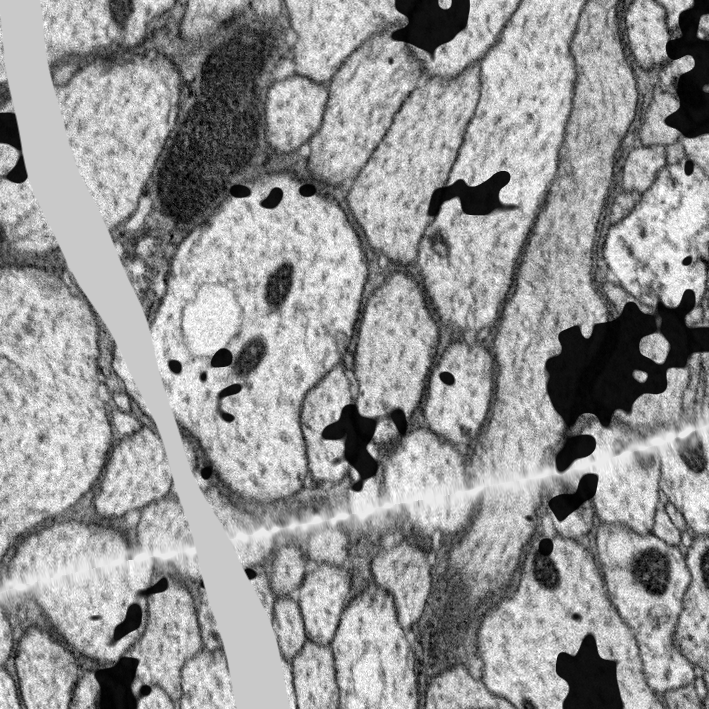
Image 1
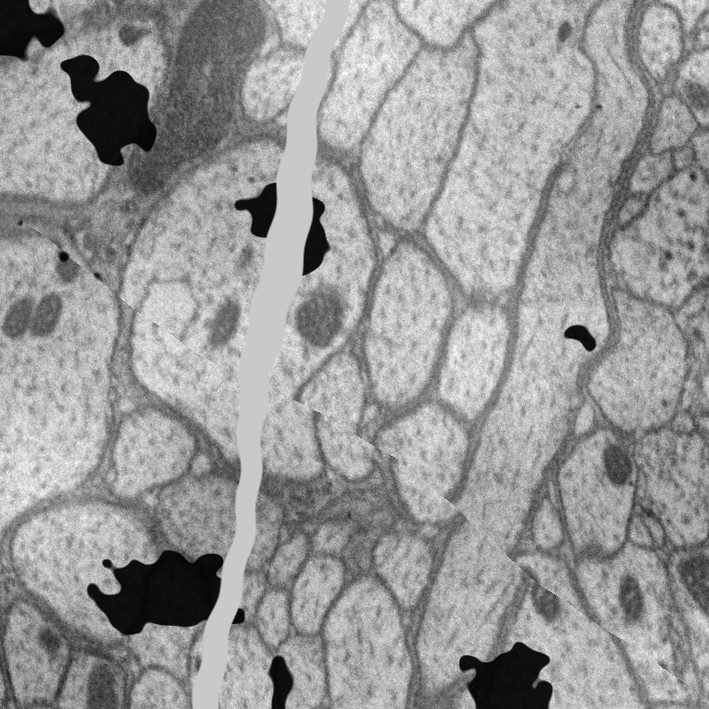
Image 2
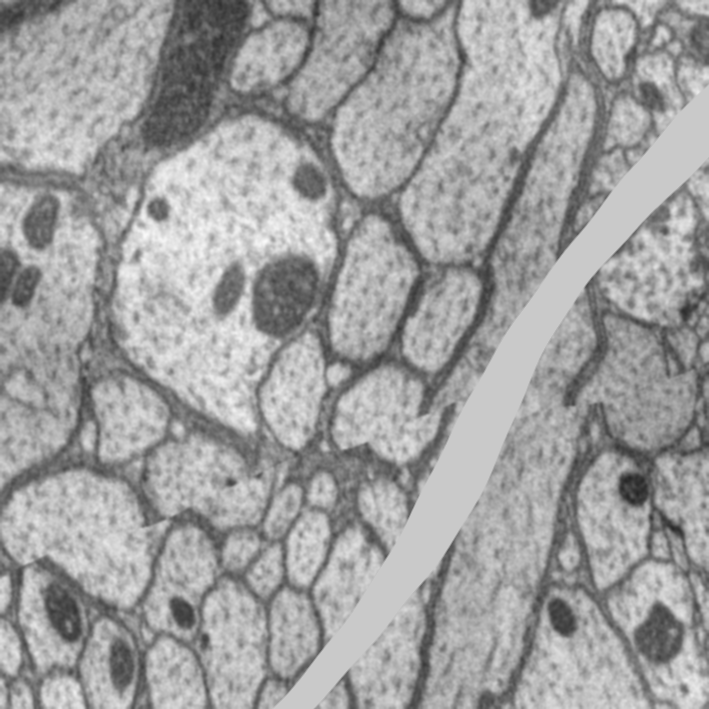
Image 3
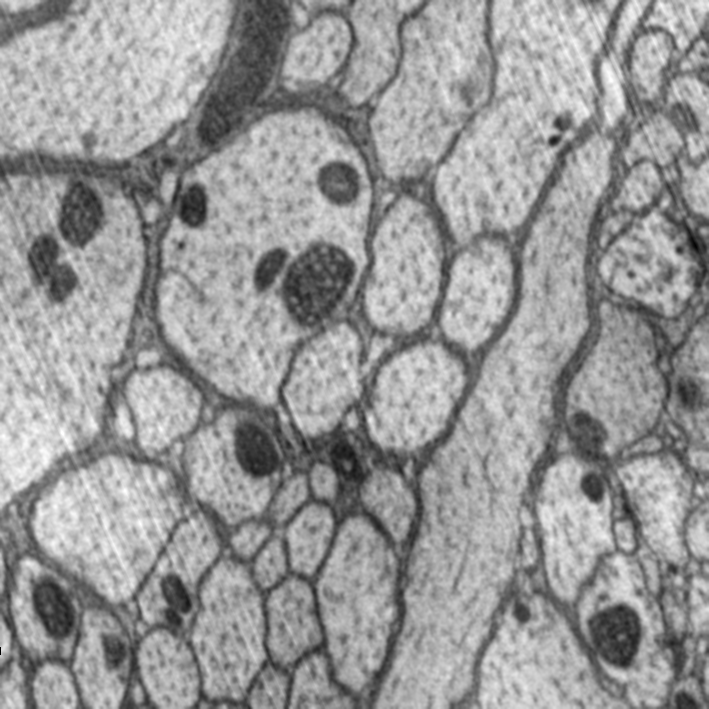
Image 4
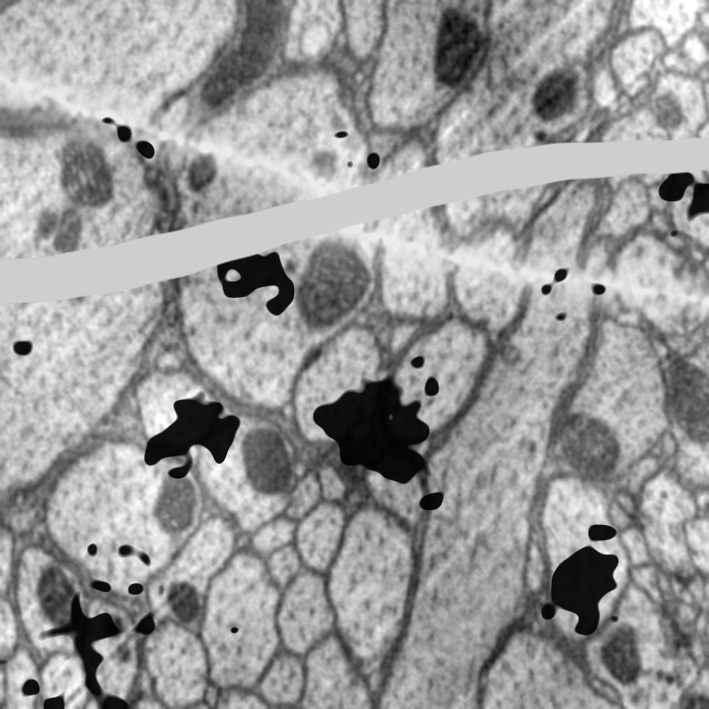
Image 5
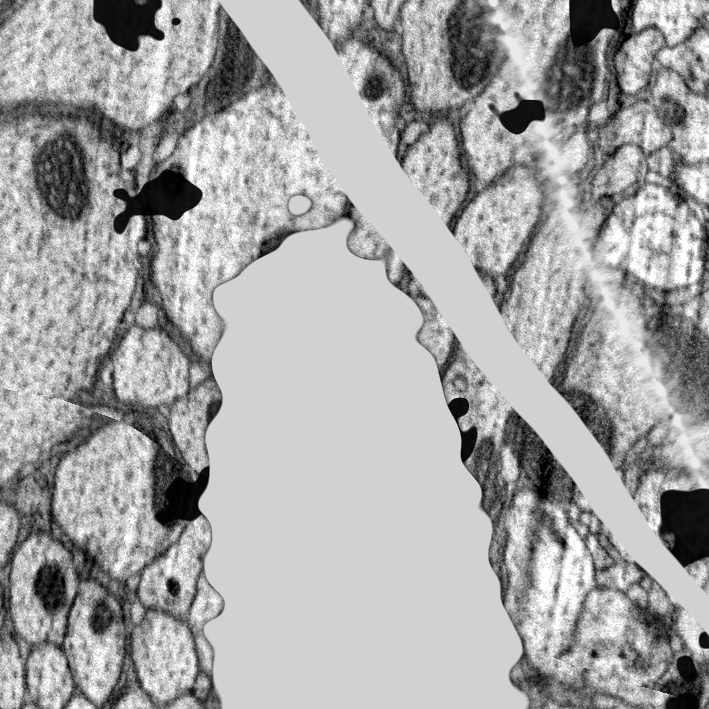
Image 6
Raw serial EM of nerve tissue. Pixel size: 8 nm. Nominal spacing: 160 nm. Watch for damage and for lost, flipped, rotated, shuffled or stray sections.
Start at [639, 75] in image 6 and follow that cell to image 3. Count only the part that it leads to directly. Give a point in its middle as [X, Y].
[614, 35]

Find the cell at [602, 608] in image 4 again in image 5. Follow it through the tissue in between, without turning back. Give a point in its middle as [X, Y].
[635, 652]

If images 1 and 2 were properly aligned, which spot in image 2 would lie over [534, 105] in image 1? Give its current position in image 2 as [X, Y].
[532, 103]

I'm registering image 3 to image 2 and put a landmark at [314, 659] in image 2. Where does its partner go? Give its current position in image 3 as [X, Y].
[304, 639]

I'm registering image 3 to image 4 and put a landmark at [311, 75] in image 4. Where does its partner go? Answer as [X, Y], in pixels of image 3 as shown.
[272, 61]

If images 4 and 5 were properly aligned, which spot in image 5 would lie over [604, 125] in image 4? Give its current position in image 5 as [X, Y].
[593, 110]

